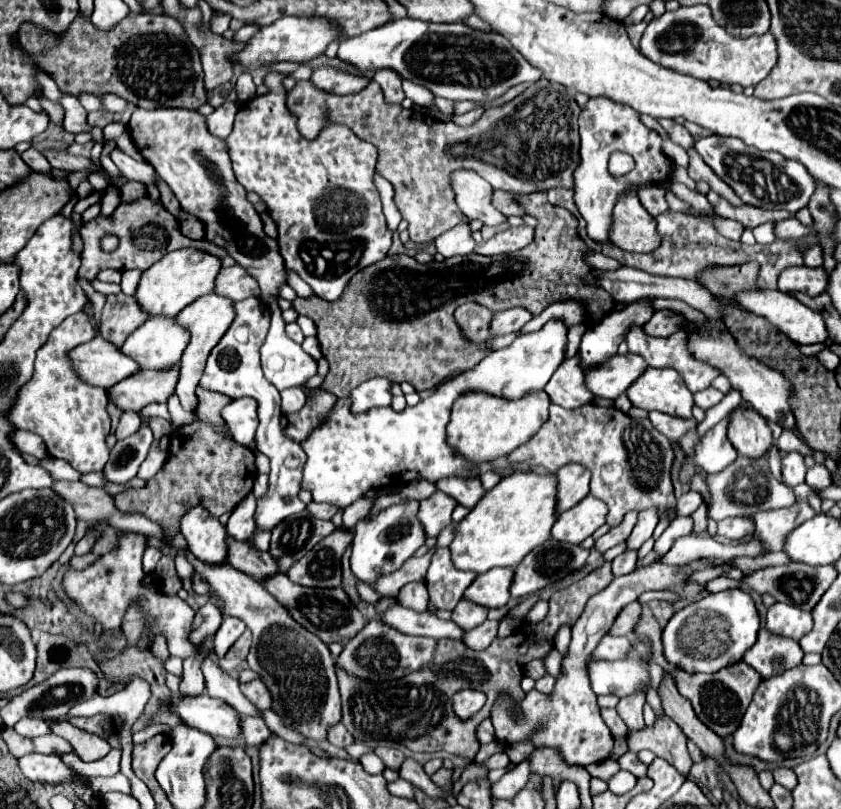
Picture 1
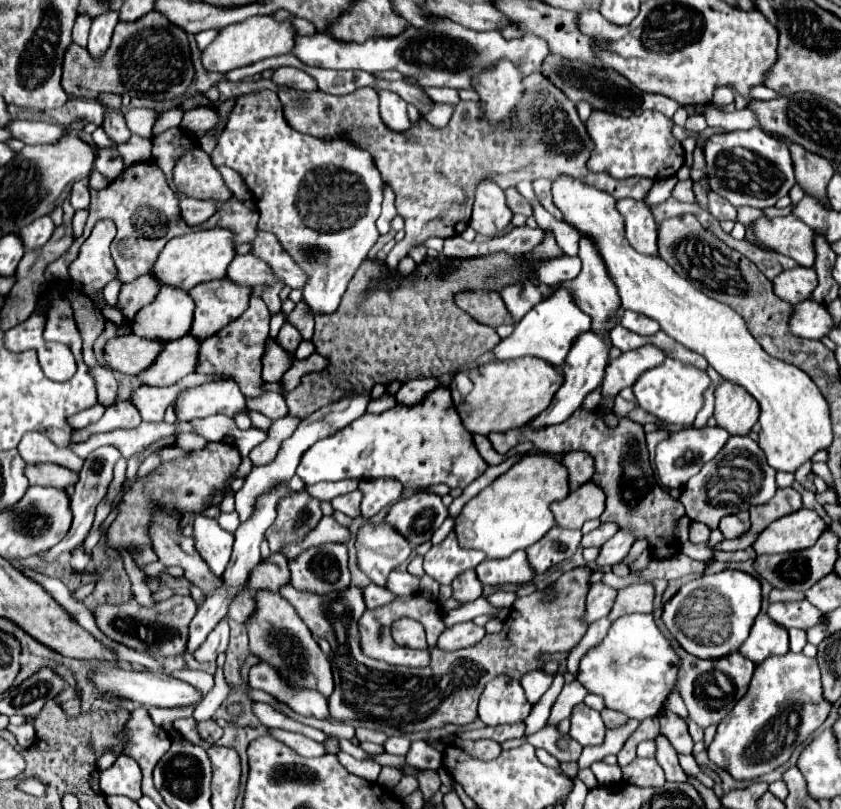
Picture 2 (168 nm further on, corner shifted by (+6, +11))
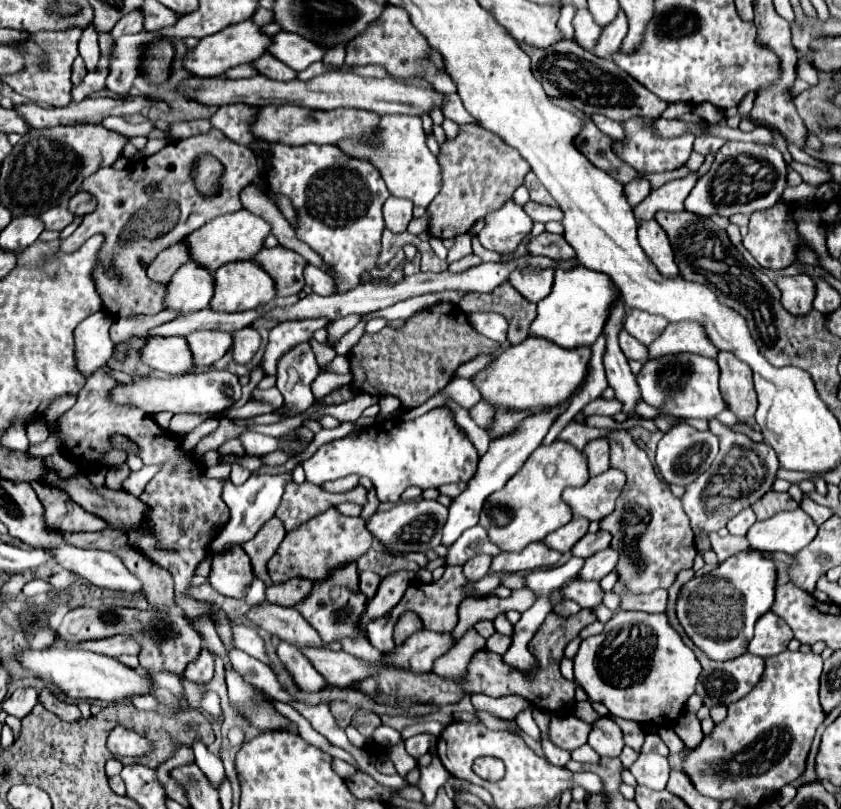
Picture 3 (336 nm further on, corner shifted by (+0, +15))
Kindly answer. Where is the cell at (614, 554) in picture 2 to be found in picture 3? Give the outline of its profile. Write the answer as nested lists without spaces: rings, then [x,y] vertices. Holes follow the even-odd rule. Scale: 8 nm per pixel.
[[[605,548],[605,550],[601,550],[601,552],[597,552],[597,554],[593,554],[591,558],[585,560],[585,566],[577,574],[577,578],[583,580],[583,582],[587,582],[587,580],[597,580],[599,582],[603,576],[607,576],[615,568],[617,558],[619,556],[617,556],[615,550]]]

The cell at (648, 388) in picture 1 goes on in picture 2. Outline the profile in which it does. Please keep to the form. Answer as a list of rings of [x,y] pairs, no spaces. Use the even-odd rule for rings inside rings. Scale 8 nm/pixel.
[[[665,360],[661,366],[651,368],[639,376],[639,380],[633,384],[633,394],[643,410],[649,414],[659,416],[659,420],[667,424],[681,424],[681,426],[691,426],[697,412],[703,406],[701,394],[705,388],[711,384],[707,372],[701,372],[693,366],[685,366],[677,360]]]

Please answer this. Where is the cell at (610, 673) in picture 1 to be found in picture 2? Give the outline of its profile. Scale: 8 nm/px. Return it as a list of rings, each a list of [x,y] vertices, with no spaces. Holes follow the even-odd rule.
[[[631,614],[613,622],[601,646],[589,650],[579,664],[577,680],[587,692],[605,698],[605,706],[629,718],[645,720],[659,714],[667,694],[673,690],[679,658],[653,622],[651,614]]]

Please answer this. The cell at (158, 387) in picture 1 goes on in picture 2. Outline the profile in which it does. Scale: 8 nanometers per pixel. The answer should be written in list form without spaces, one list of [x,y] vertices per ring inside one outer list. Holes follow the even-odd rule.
[[[187,334],[179,340],[165,344],[159,352],[159,360],[147,372],[139,372],[139,382],[143,386],[171,386],[177,384],[185,374],[195,370],[195,360],[199,352],[199,342]]]

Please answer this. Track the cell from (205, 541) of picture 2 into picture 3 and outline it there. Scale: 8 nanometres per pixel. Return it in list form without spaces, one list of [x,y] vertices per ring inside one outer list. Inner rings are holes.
[[[241,546],[231,548],[223,556],[213,556],[209,584],[223,596],[243,598],[253,580],[251,560]]]

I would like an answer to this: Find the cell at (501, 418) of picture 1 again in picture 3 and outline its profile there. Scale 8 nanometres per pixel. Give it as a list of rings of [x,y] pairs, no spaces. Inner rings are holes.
[[[529,336],[521,344],[505,348],[483,372],[473,378],[473,382],[479,388],[483,400],[495,406],[501,404],[515,410],[553,406],[561,404],[577,392],[587,374],[589,360],[591,348],[571,348],[565,352],[565,348],[549,344],[549,340],[533,340],[533,336]]]

